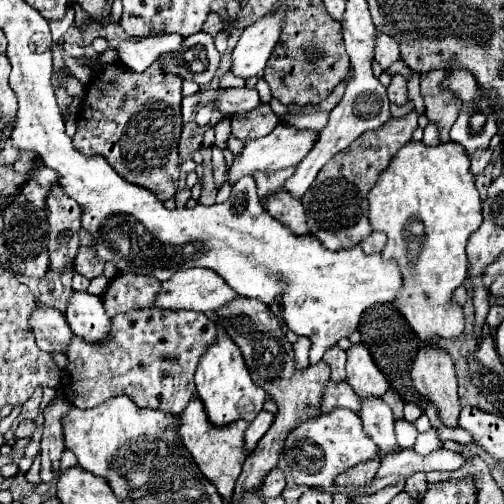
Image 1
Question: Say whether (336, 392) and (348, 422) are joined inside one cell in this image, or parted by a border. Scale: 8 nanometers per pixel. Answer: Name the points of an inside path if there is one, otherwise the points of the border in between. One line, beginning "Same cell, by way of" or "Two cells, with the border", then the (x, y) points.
Two cells, with the border (320, 410), (322, 412), (328, 413), (331, 412), (334, 408), (342, 407), (348, 408), (348, 410), (353, 410), (354, 412), (358, 413)

